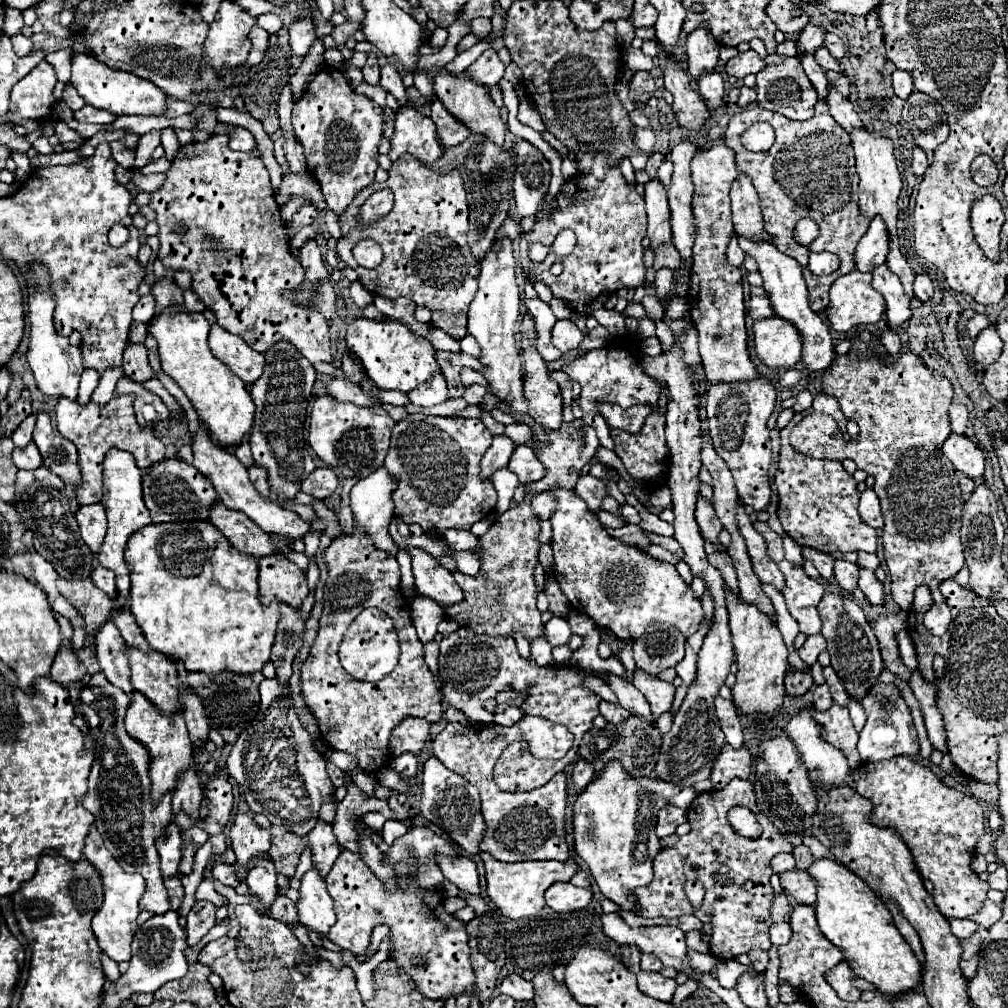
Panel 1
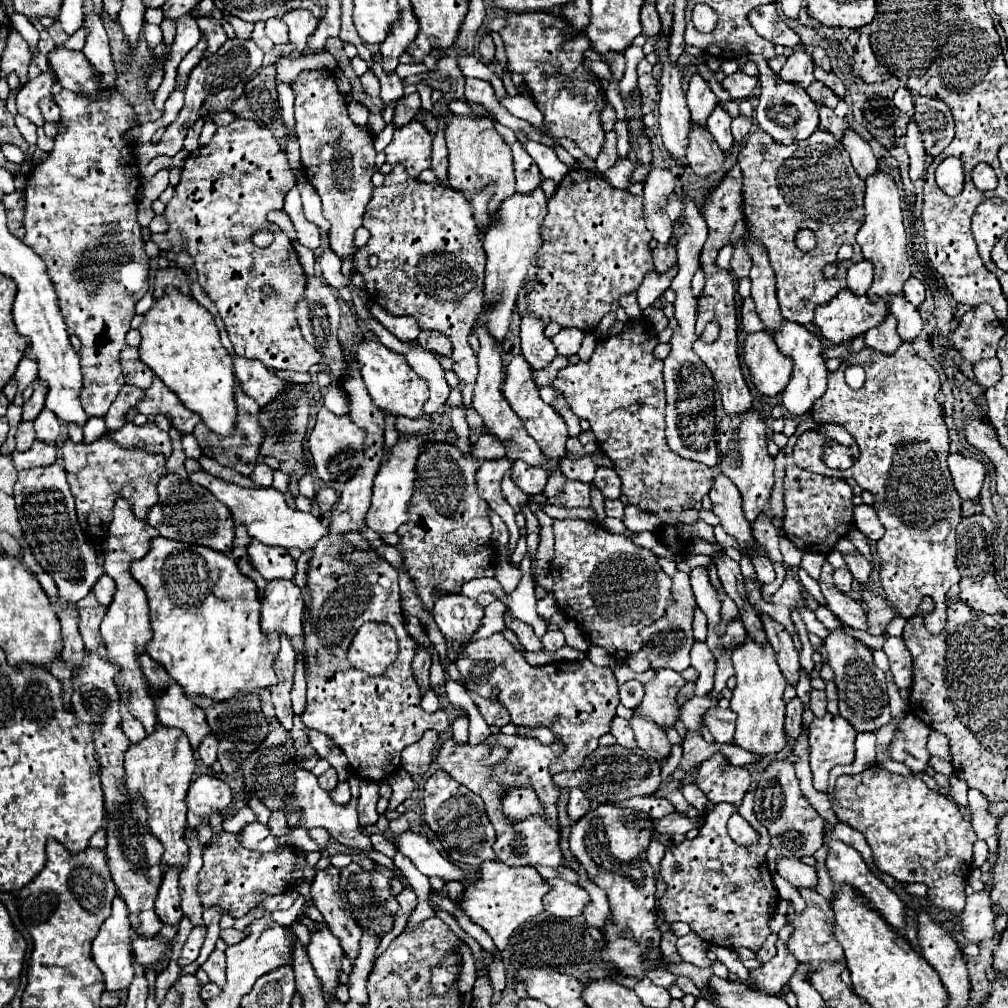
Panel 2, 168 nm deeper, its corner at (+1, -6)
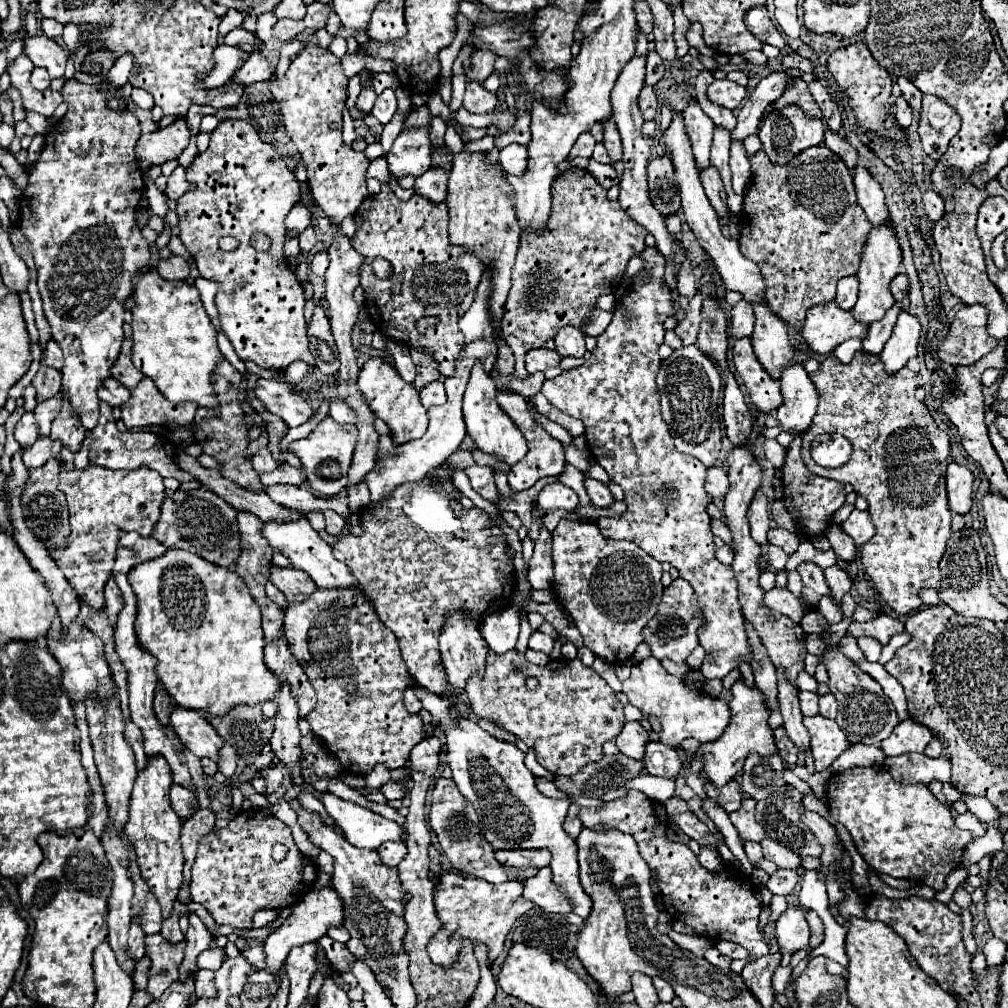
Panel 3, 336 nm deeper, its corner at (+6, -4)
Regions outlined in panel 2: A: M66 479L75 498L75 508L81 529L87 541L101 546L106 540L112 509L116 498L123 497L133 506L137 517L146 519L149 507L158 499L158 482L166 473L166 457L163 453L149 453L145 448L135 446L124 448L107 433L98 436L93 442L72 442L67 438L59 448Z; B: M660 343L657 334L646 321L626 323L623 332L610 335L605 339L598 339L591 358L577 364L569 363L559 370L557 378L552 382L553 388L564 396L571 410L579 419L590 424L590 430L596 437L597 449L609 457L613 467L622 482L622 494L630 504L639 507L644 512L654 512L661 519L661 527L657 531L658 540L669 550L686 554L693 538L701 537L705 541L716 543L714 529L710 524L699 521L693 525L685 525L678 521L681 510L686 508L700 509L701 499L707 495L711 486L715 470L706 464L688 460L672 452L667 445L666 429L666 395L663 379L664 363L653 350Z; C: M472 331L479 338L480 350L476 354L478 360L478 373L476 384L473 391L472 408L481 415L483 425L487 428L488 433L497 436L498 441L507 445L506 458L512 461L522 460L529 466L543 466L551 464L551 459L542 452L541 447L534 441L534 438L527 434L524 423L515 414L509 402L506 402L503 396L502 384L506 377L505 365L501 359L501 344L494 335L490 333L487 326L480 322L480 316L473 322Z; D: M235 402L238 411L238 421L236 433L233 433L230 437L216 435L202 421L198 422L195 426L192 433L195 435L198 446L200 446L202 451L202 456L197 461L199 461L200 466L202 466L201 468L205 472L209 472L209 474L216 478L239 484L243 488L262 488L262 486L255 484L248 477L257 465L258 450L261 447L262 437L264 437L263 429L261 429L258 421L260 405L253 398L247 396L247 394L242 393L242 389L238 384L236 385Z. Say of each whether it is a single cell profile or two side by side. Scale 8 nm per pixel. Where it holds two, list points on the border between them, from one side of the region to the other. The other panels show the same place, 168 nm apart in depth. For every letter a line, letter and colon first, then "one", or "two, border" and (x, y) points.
A: one
B: one
C: one
D: two, border (202, 454), (212, 457), (219, 463), (247, 476)

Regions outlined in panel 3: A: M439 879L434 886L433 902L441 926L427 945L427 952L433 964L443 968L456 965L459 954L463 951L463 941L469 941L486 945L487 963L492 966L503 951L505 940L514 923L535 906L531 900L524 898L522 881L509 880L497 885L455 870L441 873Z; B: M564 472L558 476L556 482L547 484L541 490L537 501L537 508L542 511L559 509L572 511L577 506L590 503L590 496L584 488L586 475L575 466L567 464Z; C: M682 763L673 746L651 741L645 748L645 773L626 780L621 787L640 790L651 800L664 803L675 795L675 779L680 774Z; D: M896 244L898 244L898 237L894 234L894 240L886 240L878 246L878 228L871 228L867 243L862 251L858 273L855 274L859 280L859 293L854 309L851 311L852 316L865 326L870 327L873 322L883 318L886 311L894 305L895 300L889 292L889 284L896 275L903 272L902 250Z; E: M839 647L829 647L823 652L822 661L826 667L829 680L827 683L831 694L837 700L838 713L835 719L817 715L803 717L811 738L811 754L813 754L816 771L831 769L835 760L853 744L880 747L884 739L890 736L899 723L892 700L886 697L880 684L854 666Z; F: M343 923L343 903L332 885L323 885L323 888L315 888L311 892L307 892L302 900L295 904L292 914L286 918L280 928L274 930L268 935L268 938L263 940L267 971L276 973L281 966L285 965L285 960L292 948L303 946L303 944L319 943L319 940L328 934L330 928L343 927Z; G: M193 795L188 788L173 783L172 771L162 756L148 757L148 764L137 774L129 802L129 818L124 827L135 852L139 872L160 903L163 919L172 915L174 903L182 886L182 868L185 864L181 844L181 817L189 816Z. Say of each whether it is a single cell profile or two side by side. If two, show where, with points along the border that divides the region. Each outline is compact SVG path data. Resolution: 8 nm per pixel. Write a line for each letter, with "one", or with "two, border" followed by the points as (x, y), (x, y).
A: one
B: two, border (558, 480), (575, 492), (578, 498), (578, 505)
C: two, border (645, 773), (660, 776), (674, 779)
D: one
E: two, border (835, 719), (837, 726), (850, 744)
F: one
G: two, border (172, 782), (168, 790), (168, 799), (171, 807), (180, 817)

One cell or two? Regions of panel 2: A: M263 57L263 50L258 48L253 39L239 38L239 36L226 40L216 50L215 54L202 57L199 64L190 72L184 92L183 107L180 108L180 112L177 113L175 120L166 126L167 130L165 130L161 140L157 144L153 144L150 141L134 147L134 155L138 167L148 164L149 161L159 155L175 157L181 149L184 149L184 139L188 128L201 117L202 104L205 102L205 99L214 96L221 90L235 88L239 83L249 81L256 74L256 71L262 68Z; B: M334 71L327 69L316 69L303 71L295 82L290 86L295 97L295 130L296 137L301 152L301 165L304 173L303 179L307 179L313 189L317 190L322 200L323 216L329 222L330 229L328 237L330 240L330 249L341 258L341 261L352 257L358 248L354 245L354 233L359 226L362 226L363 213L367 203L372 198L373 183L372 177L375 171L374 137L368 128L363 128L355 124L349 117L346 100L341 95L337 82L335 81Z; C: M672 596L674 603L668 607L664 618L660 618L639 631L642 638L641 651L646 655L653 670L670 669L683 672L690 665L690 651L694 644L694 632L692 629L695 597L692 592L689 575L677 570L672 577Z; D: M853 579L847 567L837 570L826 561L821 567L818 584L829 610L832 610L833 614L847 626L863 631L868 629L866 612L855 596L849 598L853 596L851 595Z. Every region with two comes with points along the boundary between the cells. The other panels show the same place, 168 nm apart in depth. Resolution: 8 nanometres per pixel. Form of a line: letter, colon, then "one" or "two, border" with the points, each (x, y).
A: one
B: one
C: one
D: two, border (834, 569), (832, 582), (839, 589), (850, 594)

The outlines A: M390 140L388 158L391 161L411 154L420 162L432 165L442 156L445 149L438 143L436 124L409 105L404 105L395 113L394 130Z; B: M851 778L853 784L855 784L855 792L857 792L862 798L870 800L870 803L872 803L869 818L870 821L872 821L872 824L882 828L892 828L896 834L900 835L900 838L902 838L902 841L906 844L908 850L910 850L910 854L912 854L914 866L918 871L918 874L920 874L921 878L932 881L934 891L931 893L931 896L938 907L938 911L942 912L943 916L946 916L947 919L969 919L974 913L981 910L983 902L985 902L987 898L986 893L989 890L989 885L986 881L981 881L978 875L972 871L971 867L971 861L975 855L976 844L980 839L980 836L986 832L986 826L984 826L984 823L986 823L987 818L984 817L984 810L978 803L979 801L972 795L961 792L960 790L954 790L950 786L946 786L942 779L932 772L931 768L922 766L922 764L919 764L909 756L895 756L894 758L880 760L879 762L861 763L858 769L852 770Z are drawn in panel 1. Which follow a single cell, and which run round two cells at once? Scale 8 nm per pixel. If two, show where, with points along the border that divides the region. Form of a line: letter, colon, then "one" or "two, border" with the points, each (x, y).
A: one
B: one

